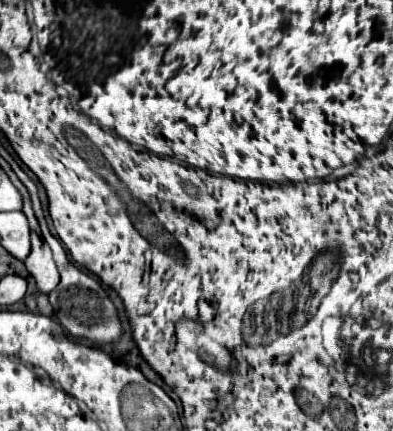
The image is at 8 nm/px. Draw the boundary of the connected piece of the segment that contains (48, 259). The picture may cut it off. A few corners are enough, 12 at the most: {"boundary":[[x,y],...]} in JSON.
{"boundary":[[29,221],[31,251],[23,263],[37,289],[49,293],[59,283],[49,245]]}

